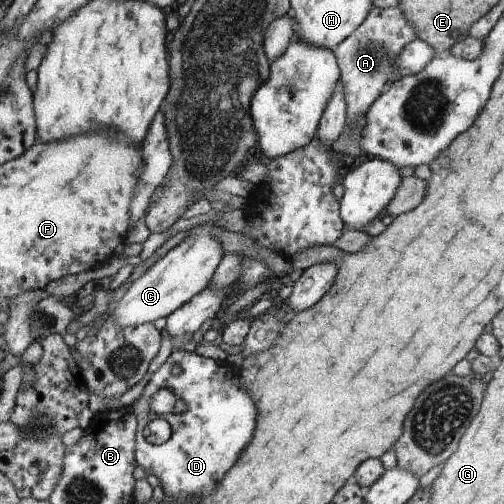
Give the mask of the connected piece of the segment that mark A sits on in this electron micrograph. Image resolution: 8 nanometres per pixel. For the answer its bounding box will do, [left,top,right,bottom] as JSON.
[334,10,418,130]

